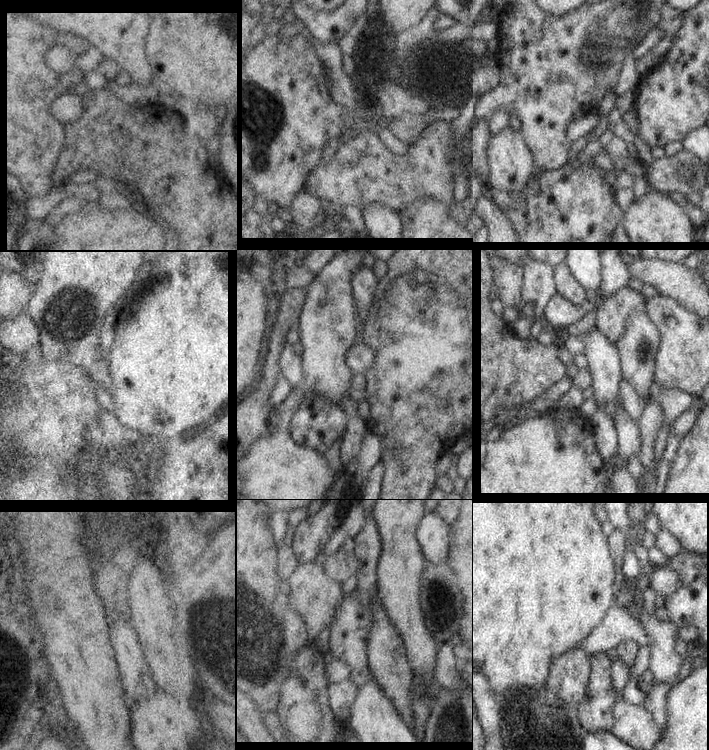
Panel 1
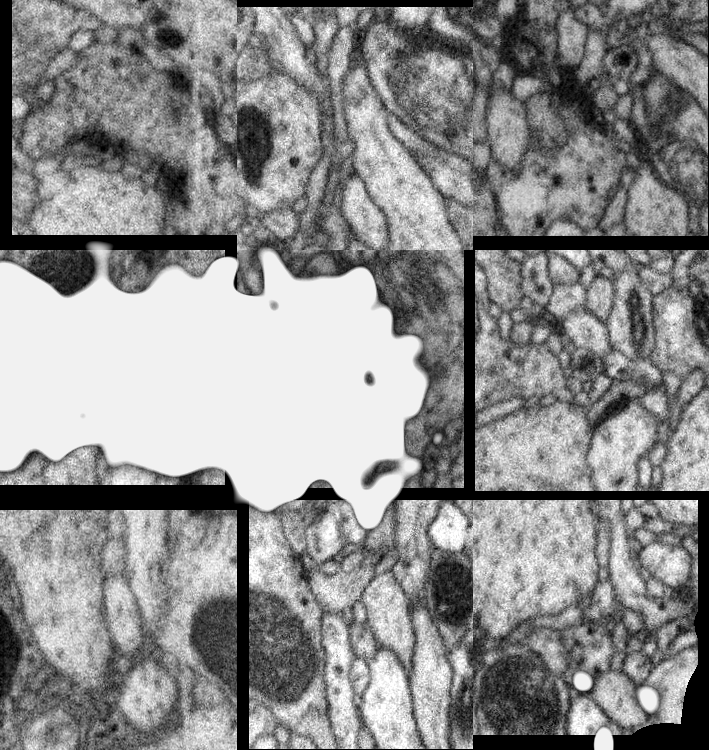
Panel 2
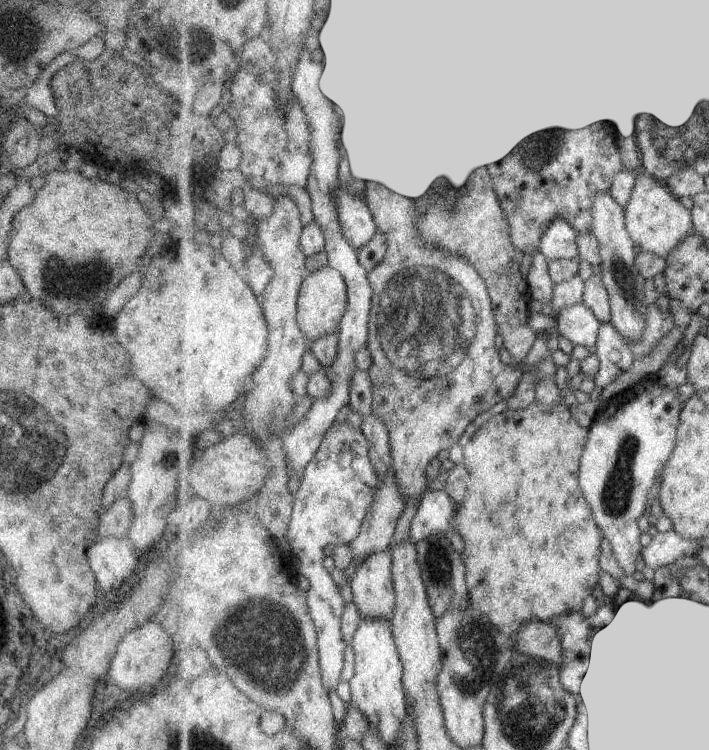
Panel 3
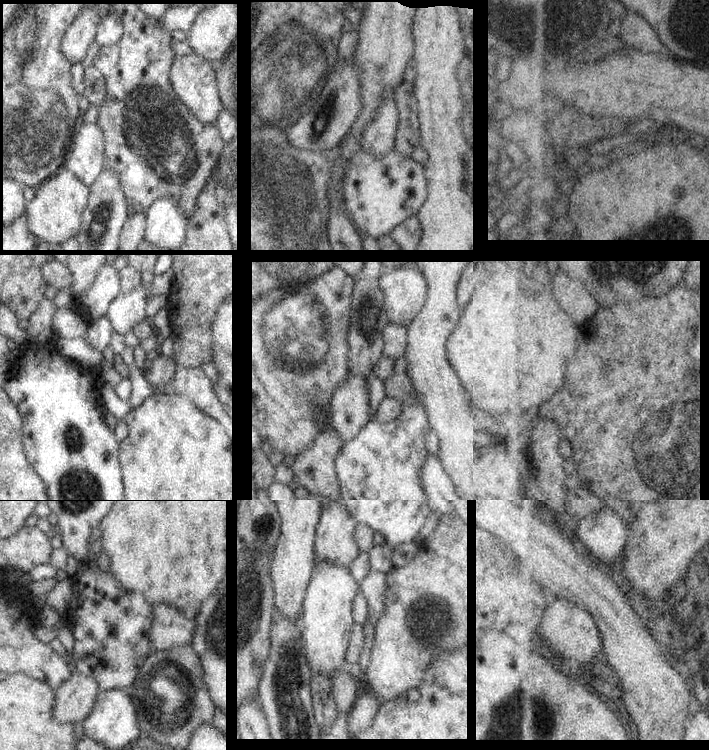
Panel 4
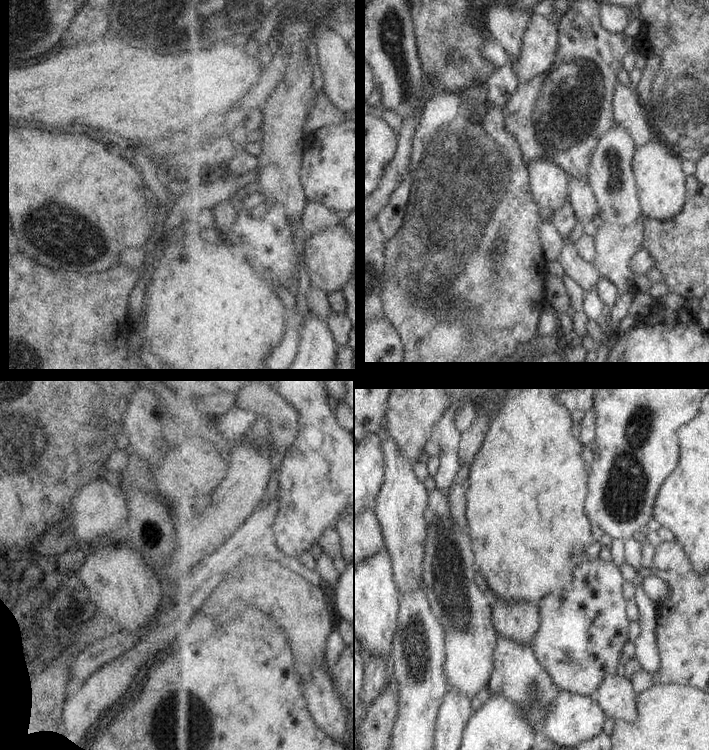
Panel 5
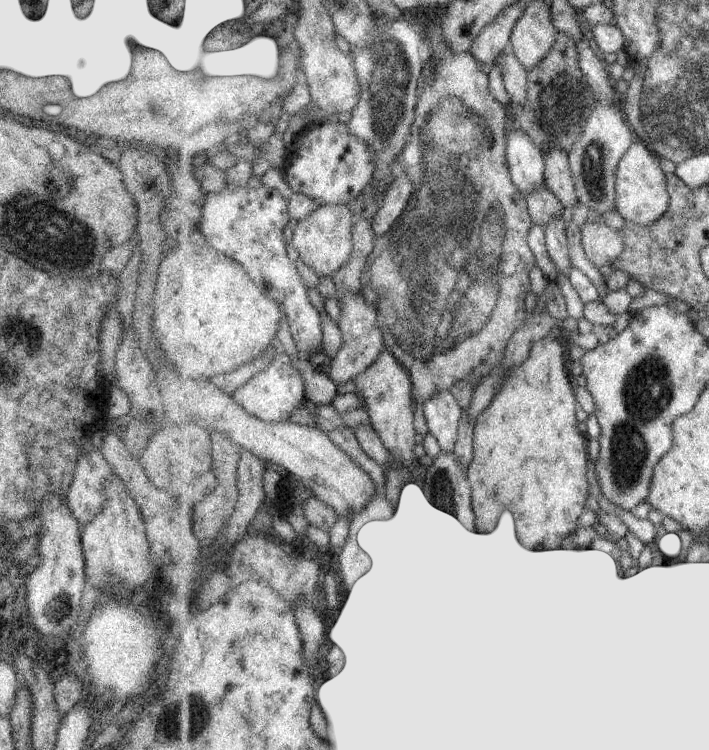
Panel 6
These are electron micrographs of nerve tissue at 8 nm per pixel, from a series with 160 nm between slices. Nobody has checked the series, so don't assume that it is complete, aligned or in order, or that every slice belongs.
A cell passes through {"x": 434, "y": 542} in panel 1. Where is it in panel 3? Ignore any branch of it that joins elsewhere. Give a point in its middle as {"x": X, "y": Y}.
{"x": 436, "y": 514}

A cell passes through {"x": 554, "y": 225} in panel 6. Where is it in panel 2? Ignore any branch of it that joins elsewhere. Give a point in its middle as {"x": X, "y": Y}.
{"x": 590, "y": 333}

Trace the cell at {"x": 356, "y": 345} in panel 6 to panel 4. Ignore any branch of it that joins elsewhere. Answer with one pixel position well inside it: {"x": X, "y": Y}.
{"x": 349, "y": 410}

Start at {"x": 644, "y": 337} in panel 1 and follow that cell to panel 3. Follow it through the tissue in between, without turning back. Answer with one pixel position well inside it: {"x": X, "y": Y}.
{"x": 627, "y": 286}

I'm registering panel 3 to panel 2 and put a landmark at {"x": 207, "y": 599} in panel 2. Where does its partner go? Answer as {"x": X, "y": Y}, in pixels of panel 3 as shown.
{"x": 207, "y": 590}

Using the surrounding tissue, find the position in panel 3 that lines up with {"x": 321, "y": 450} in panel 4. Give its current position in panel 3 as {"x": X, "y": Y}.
{"x": 402, "y": 439}

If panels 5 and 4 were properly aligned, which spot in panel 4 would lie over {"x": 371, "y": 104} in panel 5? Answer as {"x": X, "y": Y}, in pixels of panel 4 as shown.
{"x": 361, "y": 120}

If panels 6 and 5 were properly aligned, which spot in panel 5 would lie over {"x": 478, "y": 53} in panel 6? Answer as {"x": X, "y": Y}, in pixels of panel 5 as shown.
{"x": 488, "y": 39}

